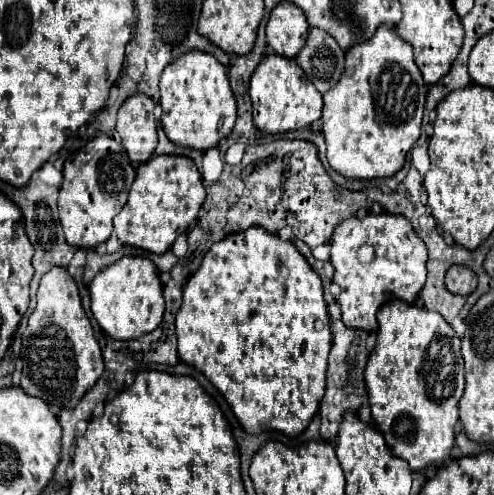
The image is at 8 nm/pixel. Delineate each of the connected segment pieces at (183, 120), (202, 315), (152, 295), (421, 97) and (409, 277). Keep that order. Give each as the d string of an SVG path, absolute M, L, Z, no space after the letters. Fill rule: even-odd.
M188 51L170 61L160 77L162 127L176 145L206 151L226 137L236 121L236 99L224 65L210 53Z
M250 227L246 231L232 233L232 235L224 237L222 241L214 243L210 247L210 251L204 255L198 271L182 287L182 305L180 305L180 311L176 313L176 337L178 337L178 357L184 363L200 369L206 375L206 379L226 397L226 401L230 403L240 425L248 433L276 429L276 431L282 431L292 437L292 435L302 433L308 427L308 423L310 423L312 415L316 413L318 403L322 401L322 395L324 395L326 361L328 361L328 353L332 347L332 333L330 333L330 317L328 317L326 301L322 297L322 281L314 273L314 269L308 265L304 255L290 241L282 241L278 235L268 233L262 227Z
M122 257L102 269L90 283L92 315L112 339L136 339L154 331L164 315L164 297L158 271L150 259Z
M380 25L372 39L350 47L338 83L324 95L322 135L328 145L330 167L348 179L374 179L398 173L408 151L420 137L426 89L428 85L422 81L422 73L412 59L410 43L402 41L392 27Z
M368 213L368 215L366 215L366 217L364 217L364 219L358 219L358 217L352 217L352 219L346 219L346 221L342 221L342 223L340 223L340 225L338 225L338 227L336 227L336 229L334 229L334 235L332 235L332 241L330 241L330 247L332 247L332 249L330 249L330 263L332 263L332 265L334 265L334 283L336 283L336 285L338 285L338 287L340 287L340 289L342 289L342 291L340 291L340 295L338 295L338 303L340 303L340 305L342 305L342 321L344 321L344 323L346 323L346 325L348 325L348 327L354 327L354 329L364 329L364 331L376 331L376 311L378 311L378 309L380 309L380 307L382 307L382 305L384 305L384 303L386 303L386 301L390 301L390 299L402 299L402 301L406 301L406 303L414 303L414 299L416 299L416 295L418 295L418 293L420 293L420 289L422 289L422 287L424 287L424 283L426 283L426 247L424 247L424 243L422 243L422 241L420 241L420 239L418 239L418 235L416 235L416 233L414 233L414 229L412 229L412 223L410 223L410 221L408 221L408 219L406 219L406 217L404 217L404 215L390 215L390 213L378 213L378 215L374 215L374 213ZM362 243L370 243L370 245L372 245L372 246L370 246L370 245L368 245L368 244L367 244L367 245L366 245L366 244L365 244L365 245L362 245ZM360 245L362 245L362 247L361 247L361 248L359 248L359 249L358 249L358 250L357 250L357 252L358 252L358 259L359 259L359 261L360 261L360 262L361 262L361 263L363 263L363 264L368 264L368 263L370 263L370 265L360 265L360 263L358 263L358 259L356 259L356 247L360 247ZM371 262L372 262L372 263L371 263Z

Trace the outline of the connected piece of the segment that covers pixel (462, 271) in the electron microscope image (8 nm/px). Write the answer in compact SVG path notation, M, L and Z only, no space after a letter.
M452 265L446 271L446 287L456 295L470 295L476 289L476 283L476 273L464 265Z

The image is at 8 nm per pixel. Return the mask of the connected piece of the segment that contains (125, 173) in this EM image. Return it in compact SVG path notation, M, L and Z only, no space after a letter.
M96 133L94 139L90 139L72 159L64 163L58 209L66 241L70 245L96 247L110 237L112 219L124 207L134 175L136 169L130 163L124 145L106 133Z

